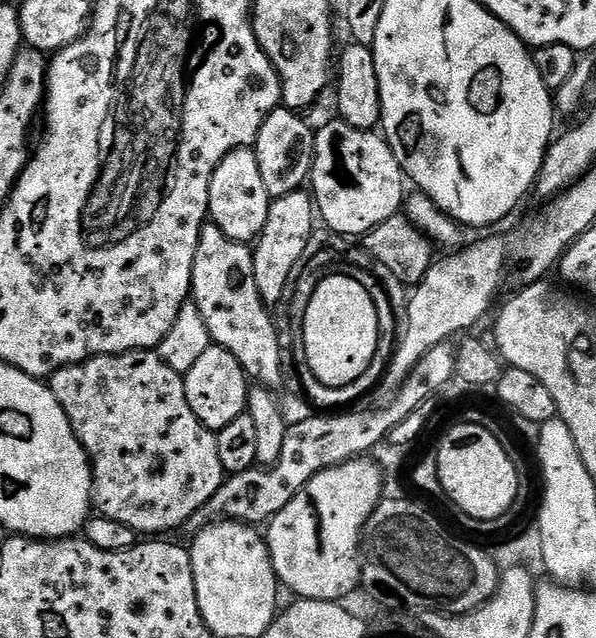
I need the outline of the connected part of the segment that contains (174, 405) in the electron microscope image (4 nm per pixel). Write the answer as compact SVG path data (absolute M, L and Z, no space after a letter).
M136 349L133 353L90 357L78 365L66 365L63 369L57 369L48 379L48 384L52 395L56 395L60 407L64 407L64 415L68 415L72 431L78 436L80 443L86 449L86 454L90 457L94 481L92 505L101 516L116 519L116 523L124 523L124 527L128 527L136 535L170 535L173 529L178 529L181 525L185 526L191 515L203 512L212 499L212 495L216 495L216 491L222 486L224 474L220 455L216 451L218 438L215 430L206 429L200 423L200 419L196 419L192 407L188 407L188 395L183 374L172 371L172 367L168 367L168 363L164 363L164 359L159 357L157 352L149 349Z

